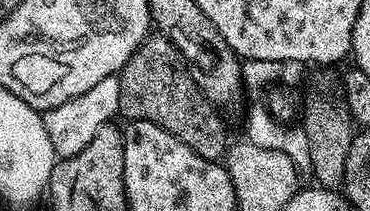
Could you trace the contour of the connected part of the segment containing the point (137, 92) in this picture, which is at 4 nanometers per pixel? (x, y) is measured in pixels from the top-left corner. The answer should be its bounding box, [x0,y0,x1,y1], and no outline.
[119,34,227,161]

